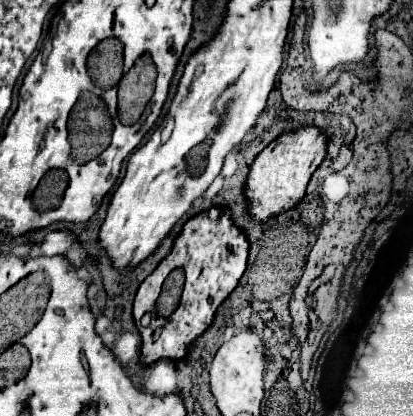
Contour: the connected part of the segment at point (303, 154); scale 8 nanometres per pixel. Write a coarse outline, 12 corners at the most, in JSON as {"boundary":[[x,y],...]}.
{"boundary":[[315,125],[281,133],[251,165],[259,223],[301,201],[327,155]]}

